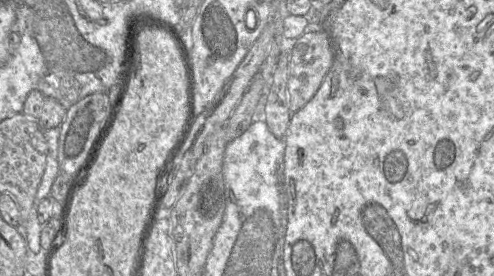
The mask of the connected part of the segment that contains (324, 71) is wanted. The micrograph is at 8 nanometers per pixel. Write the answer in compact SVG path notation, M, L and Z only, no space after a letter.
M313 26L291 44L289 62L288 94L289 109L296 113L302 109L318 92L333 64L333 48L326 32Z

